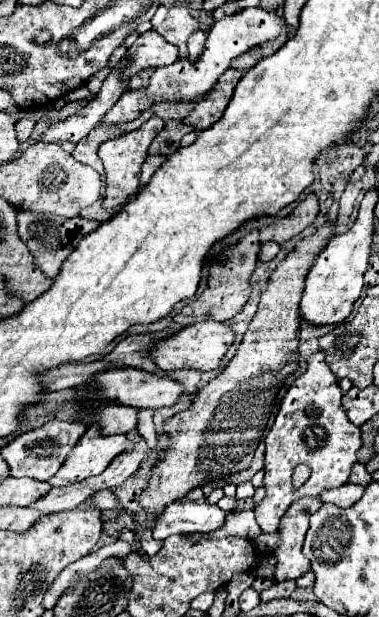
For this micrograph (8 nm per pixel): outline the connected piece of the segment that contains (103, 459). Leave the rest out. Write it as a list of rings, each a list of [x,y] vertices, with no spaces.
[[[89,427],[83,437],[75,443],[71,455],[65,459],[57,475],[49,479],[55,487],[65,487],[71,483],[81,483],[87,477],[99,475],[107,469],[115,455],[125,451],[125,435],[99,435],[97,427]]]

